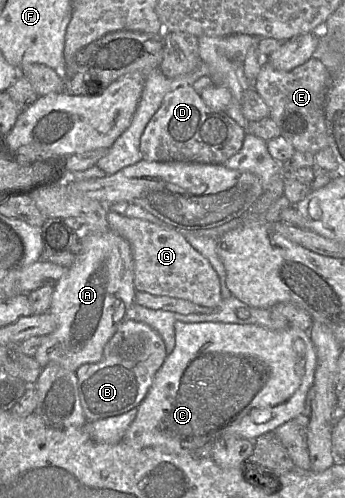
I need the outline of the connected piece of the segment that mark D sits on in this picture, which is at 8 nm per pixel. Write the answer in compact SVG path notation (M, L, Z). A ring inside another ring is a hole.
M181 86L165 96L160 108L148 122L141 136L140 152L146 161L223 164L240 151L246 134L246 131L227 112L215 112L208 107L193 86Z

